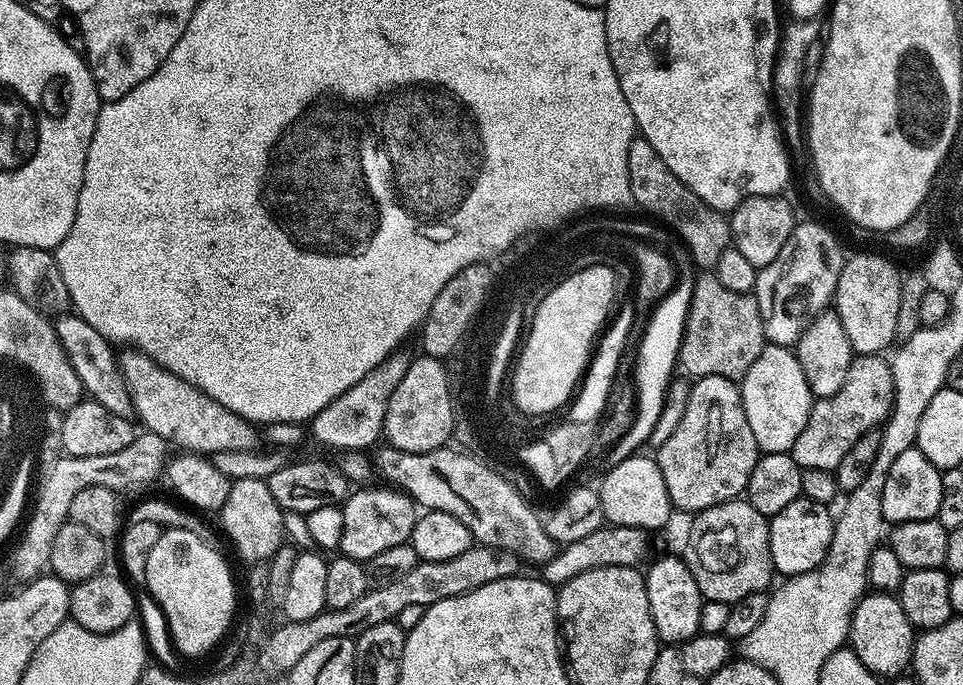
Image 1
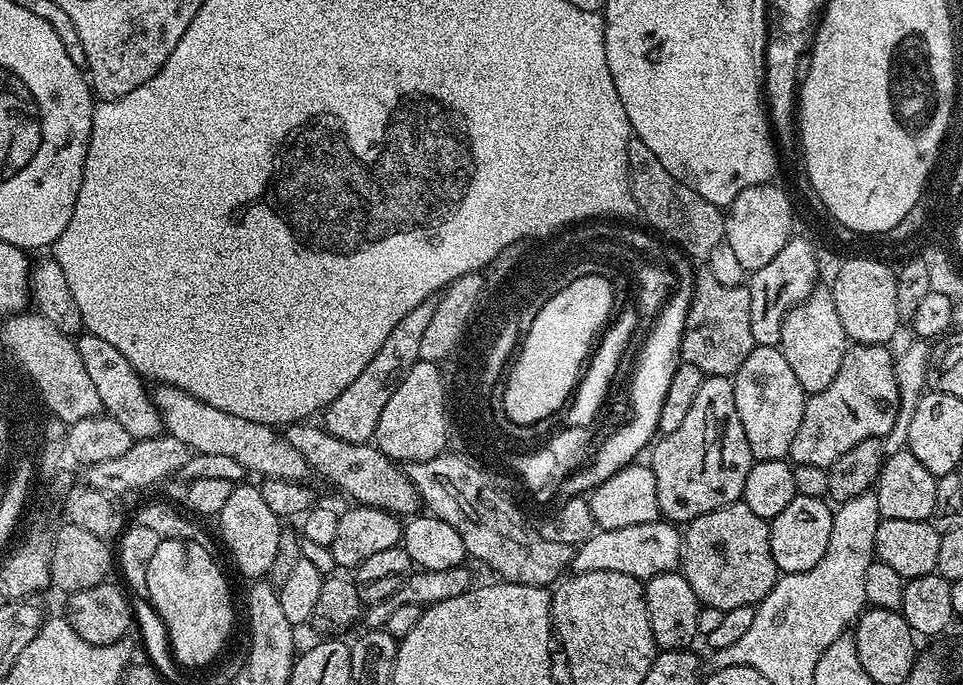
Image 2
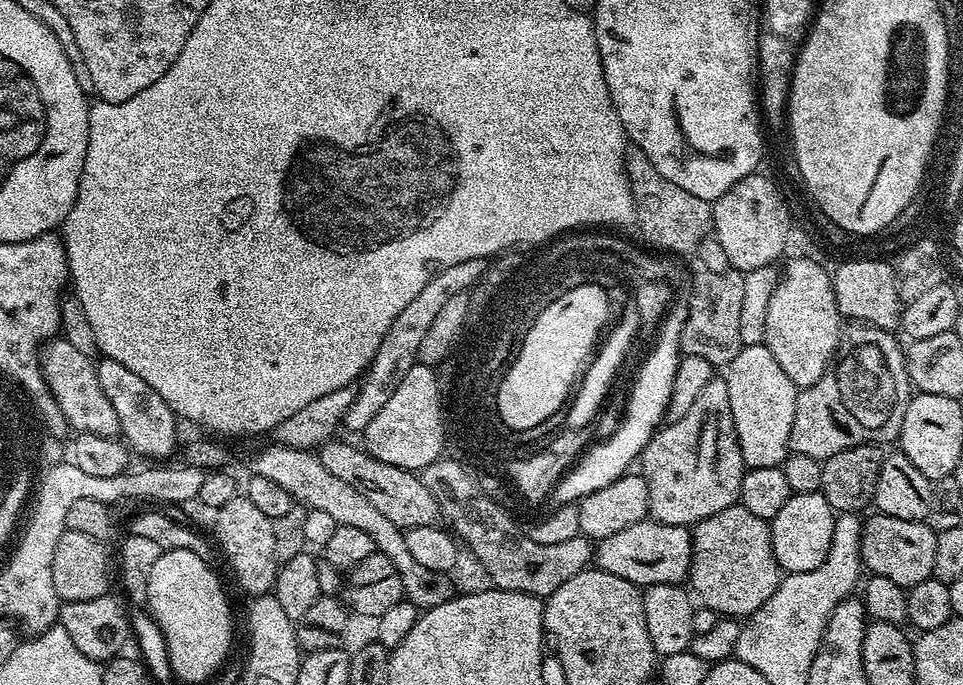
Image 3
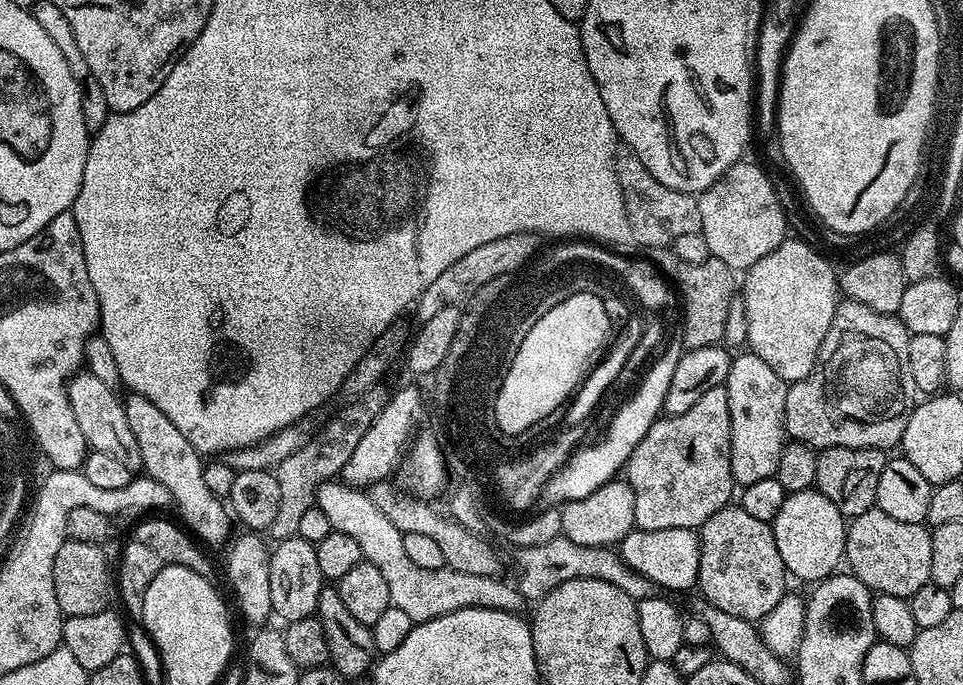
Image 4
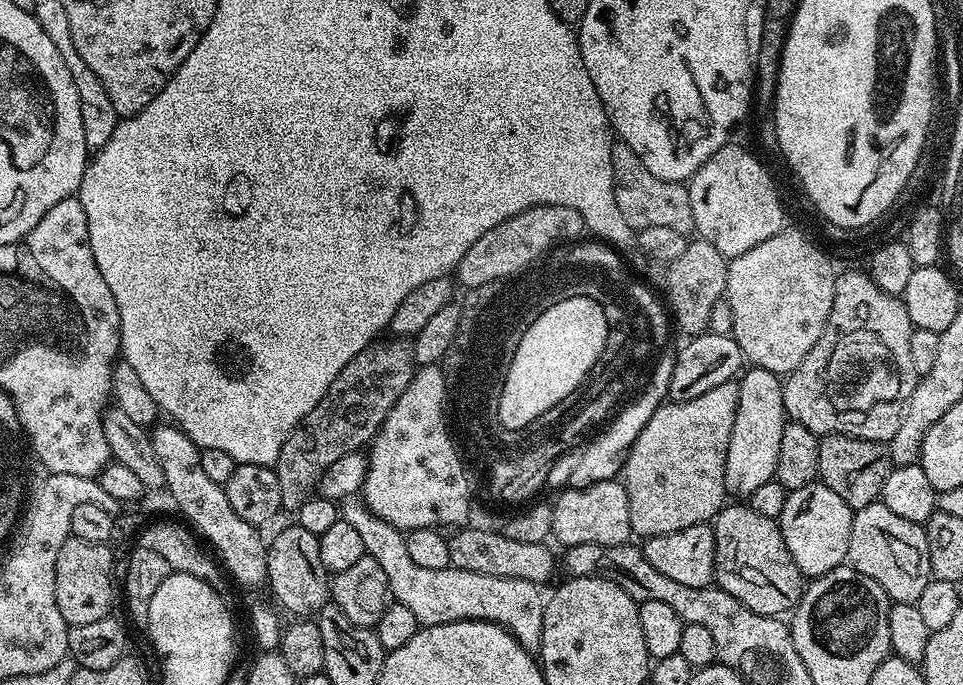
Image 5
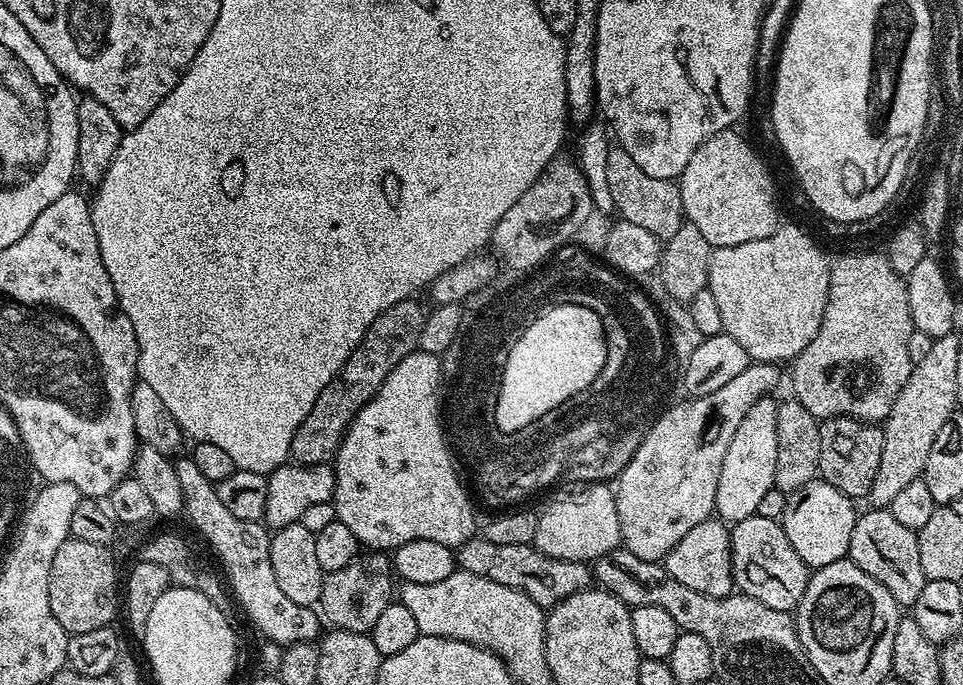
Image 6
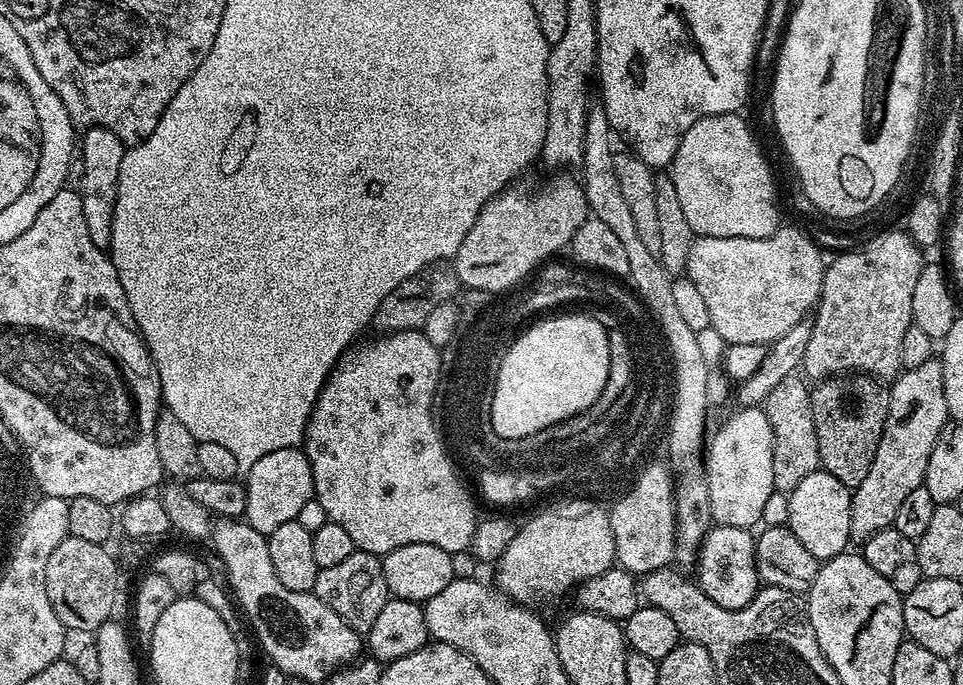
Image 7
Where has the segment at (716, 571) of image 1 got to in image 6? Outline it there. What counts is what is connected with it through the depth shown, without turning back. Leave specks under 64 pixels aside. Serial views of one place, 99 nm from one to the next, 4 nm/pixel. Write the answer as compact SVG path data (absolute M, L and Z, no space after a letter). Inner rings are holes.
M755 515L735 521L730 531L732 534L732 579L735 587L743 595L762 602L762 606L770 606L770 610L791 613L800 604L802 594L806 594L810 569L806 562L802 562L802 558L798 558L794 546L790 546L790 538L786 538L783 523L780 520Z

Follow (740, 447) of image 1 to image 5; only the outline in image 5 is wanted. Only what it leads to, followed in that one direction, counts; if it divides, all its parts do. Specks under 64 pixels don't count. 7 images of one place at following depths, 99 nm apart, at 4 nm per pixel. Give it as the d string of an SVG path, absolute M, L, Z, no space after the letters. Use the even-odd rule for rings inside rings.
M727 380L722 382L722 386L714 386L714 390L706 390L706 394L698 394L698 398L661 404L650 422L646 422L622 464L622 483L628 495L633 537L661 536L686 530L686 526L708 524L725 507L724 463L730 446L734 414L738 410L739 393L737 381Z

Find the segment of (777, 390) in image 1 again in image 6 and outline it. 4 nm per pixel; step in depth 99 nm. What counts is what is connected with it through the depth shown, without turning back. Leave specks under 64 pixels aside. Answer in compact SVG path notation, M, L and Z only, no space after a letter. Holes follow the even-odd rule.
M766 395L742 418L742 426L730 438L726 458L722 458L722 470L718 474L718 494L715 515L725 522L735 522L756 515L766 490L774 487L774 466L778 462L778 404Z

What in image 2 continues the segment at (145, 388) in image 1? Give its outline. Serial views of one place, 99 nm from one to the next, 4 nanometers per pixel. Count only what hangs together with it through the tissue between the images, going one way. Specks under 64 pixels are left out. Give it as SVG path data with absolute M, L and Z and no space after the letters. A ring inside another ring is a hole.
M160 384L157 389L154 399L160 412L161 425L167 435L184 442L193 453L229 456L234 458L234 462L241 463L247 473L257 472L260 478L305 479L306 465L302 454L294 450L273 425L250 422L246 418L226 414L169 384Z

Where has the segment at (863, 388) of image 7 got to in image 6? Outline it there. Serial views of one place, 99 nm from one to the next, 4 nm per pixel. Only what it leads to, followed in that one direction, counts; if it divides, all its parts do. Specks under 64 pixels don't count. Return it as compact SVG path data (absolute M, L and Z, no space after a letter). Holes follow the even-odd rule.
M831 416L820 425L820 449L818 450L819 479L830 486L842 490L842 494L853 498L867 497L870 486L874 486L874 474L878 474L878 466L882 466L882 442L884 429L867 420L856 420L852 416Z

